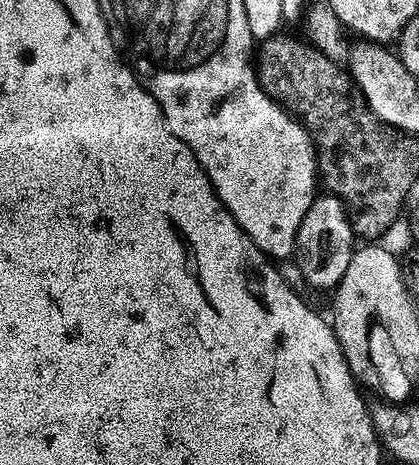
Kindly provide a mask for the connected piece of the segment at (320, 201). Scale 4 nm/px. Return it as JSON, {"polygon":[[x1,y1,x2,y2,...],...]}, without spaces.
{"polygon":[[318,195,311,203,295,235,295,259,306,285,312,289,332,291,345,274,355,249,355,235,346,208,336,196]]}

